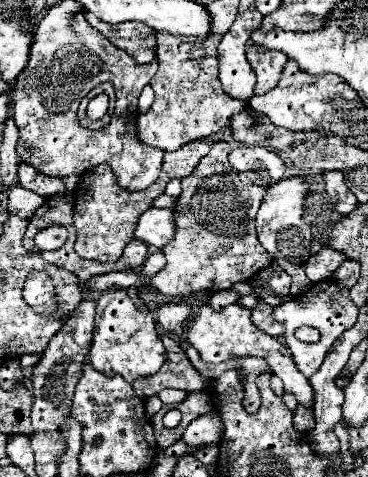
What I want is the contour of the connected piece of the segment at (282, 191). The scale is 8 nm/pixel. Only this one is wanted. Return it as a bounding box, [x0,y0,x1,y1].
[257,176,327,258]

